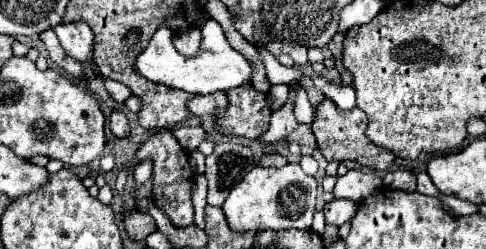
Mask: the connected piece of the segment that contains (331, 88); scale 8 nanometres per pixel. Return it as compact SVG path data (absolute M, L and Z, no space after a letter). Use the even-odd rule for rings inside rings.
M321 76L313 78L313 82L325 94L325 98L329 98L337 104L337 108L341 108L341 110L355 108L355 90L353 90L353 86L335 86L335 84L329 84Z

